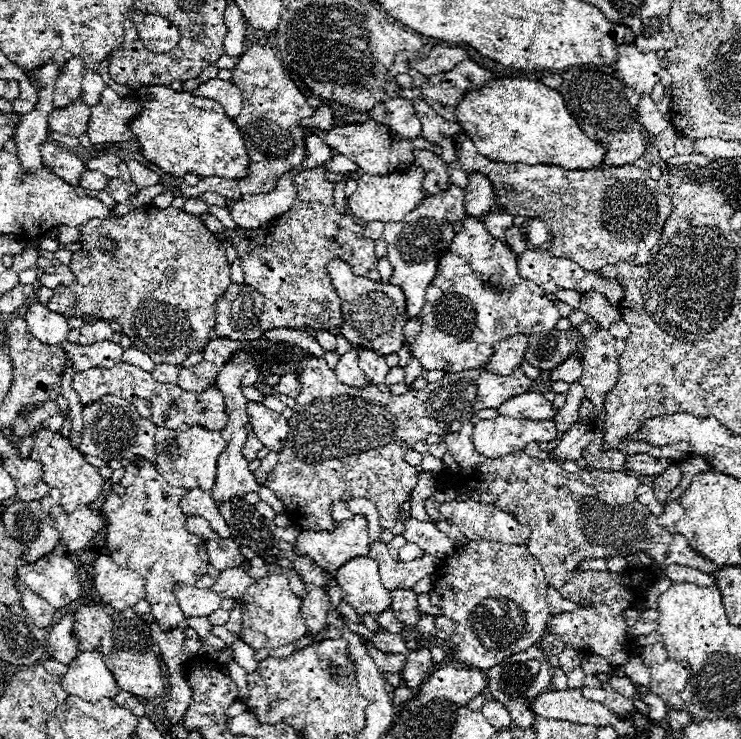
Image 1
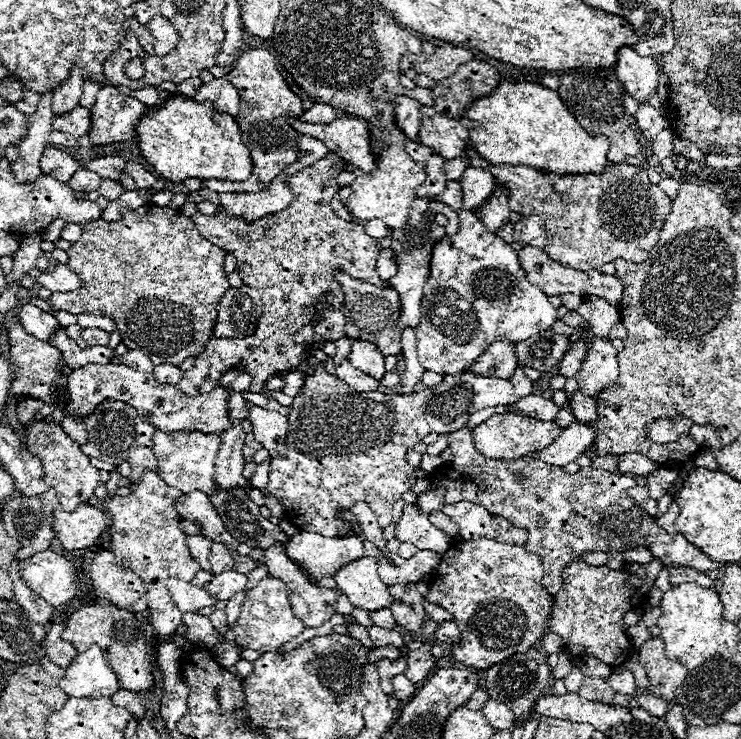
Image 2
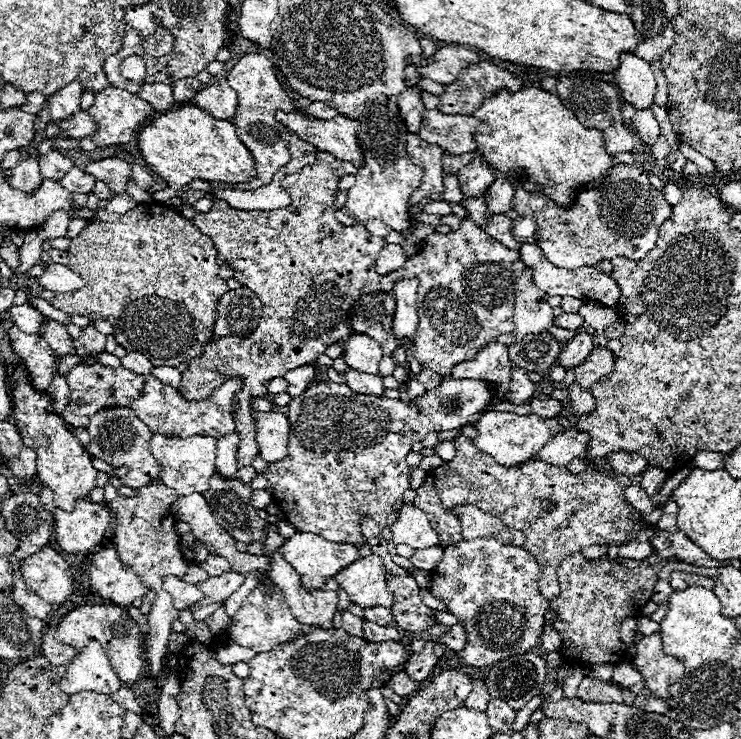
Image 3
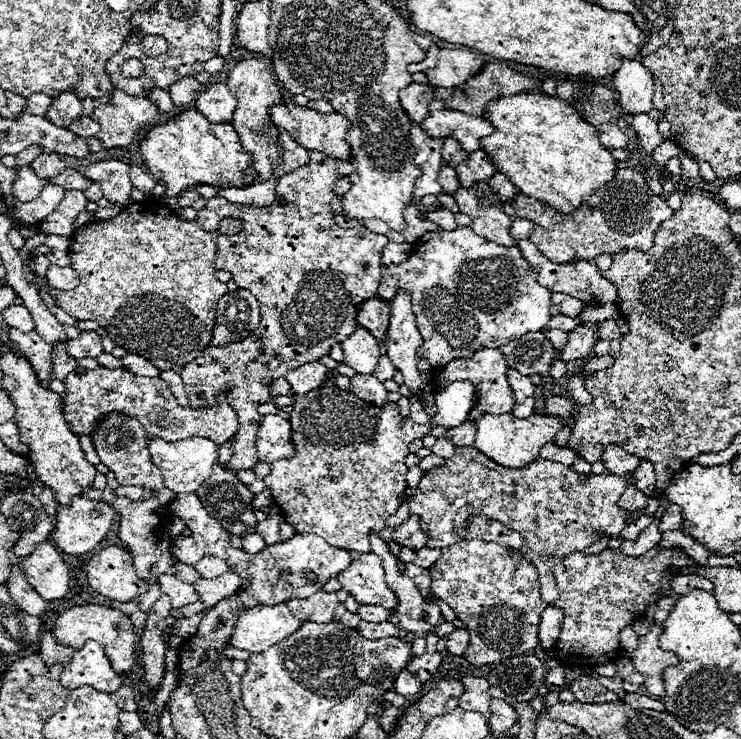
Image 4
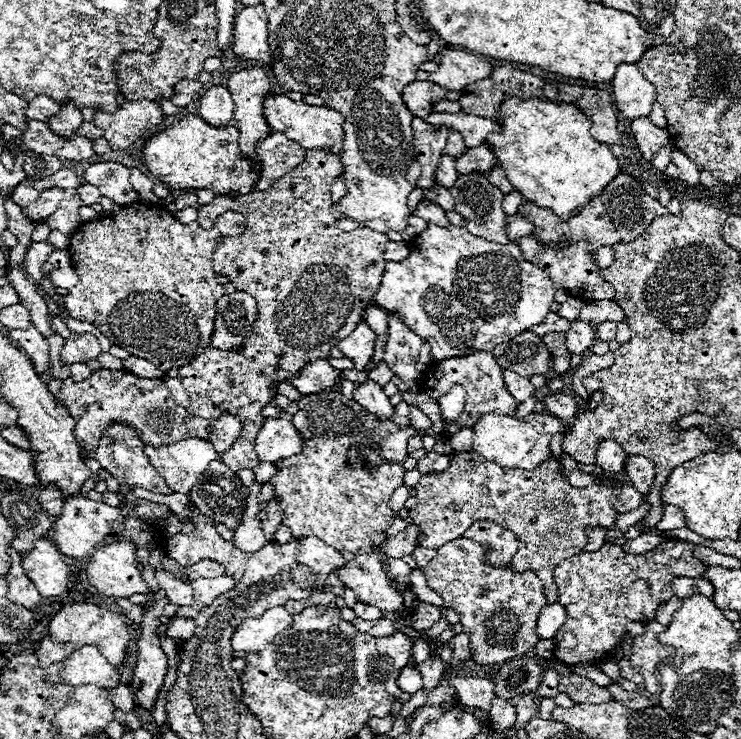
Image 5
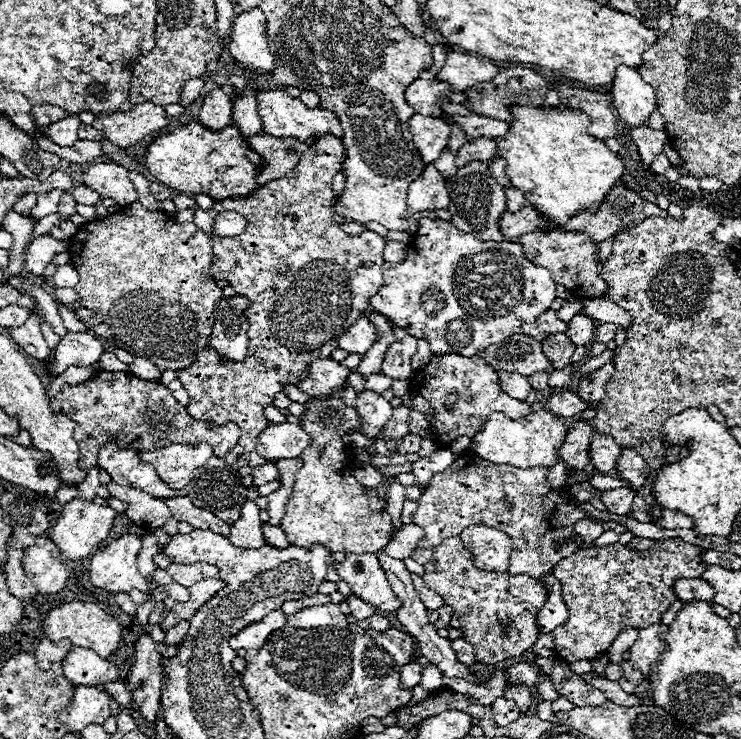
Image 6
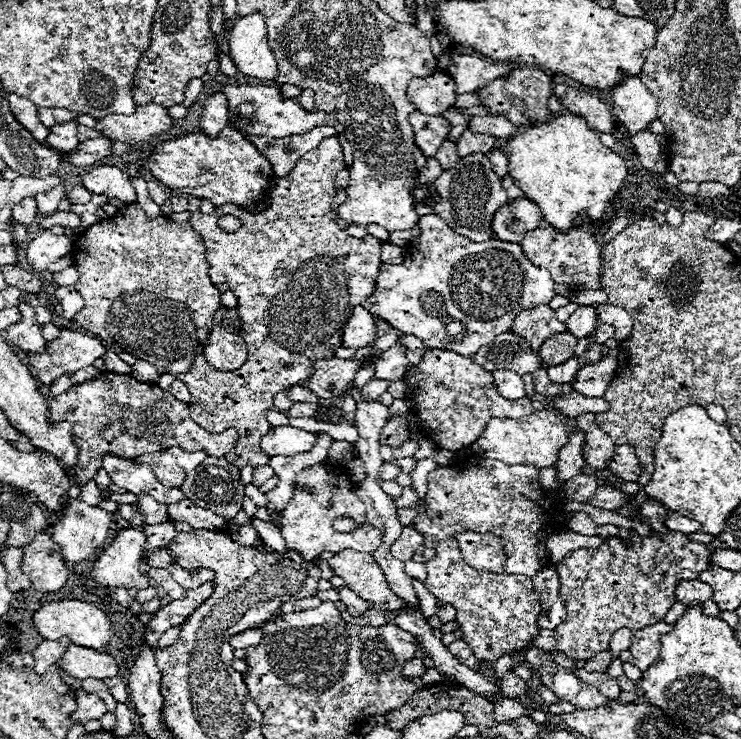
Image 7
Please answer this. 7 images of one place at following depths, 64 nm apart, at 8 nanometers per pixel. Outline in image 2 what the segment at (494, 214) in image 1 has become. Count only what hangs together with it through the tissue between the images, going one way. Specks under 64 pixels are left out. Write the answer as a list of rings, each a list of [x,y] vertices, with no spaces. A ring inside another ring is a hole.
[[[498,184],[480,212],[482,224],[488,228],[488,232],[496,232],[504,222],[510,218],[510,208],[508,208],[508,188]]]

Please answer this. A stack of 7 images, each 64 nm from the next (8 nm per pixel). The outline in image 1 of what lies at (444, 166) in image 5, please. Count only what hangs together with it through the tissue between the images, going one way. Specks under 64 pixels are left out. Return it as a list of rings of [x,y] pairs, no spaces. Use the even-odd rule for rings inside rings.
[[[450,184],[446,192],[436,196],[432,210],[436,212],[410,212],[402,224],[386,224],[384,240],[388,242],[388,260],[394,266],[394,276],[390,278],[392,284],[400,286],[406,298],[406,312],[408,320],[420,320],[420,310],[424,306],[424,294],[428,284],[436,274],[438,256],[446,250],[454,238],[452,222],[462,220],[464,210],[464,190]]]

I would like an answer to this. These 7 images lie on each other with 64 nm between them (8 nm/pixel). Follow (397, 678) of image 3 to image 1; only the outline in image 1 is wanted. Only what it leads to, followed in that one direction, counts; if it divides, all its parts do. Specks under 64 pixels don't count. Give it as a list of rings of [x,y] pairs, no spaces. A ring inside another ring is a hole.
[[[402,680],[402,682],[400,682],[400,686],[394,690],[394,704],[408,702],[408,700],[412,700],[412,696],[414,696],[414,690],[412,690],[412,688],[408,688],[408,686],[404,684],[404,680]]]

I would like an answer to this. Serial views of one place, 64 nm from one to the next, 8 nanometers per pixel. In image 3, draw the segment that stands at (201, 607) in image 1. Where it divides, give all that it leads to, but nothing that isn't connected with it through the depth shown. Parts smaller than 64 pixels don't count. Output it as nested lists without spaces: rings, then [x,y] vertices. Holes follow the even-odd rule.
[[[166,576],[162,588],[172,596],[172,604],[176,610],[186,610],[188,606],[192,606],[204,598],[204,594],[194,584],[188,584],[188,582],[180,580],[178,576]]]

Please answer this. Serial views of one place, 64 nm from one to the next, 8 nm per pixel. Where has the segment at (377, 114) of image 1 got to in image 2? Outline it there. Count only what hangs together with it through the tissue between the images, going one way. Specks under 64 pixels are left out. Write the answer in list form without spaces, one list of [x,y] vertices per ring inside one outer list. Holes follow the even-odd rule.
[[[396,96],[394,112],[402,132],[408,138],[416,138],[420,132],[420,102],[410,96]]]

